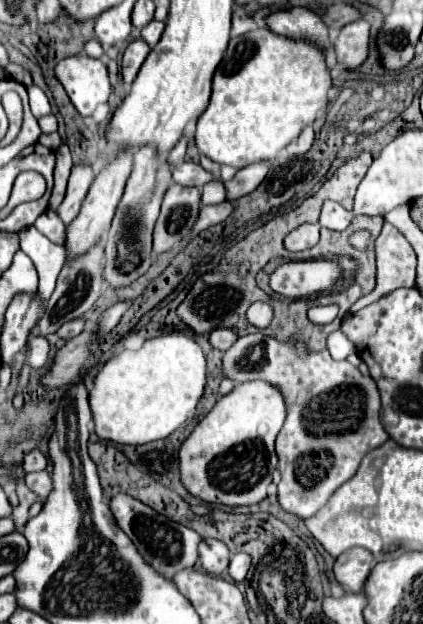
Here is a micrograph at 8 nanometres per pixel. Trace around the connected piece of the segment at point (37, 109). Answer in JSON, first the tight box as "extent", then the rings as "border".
{"extent":[28,84,50,118],"border":[[[36,84],[28,86],[28,96],[30,96],[30,108],[32,108],[32,114],[34,114],[36,118],[50,114],[48,98],[46,98],[46,94],[44,94]]]}

